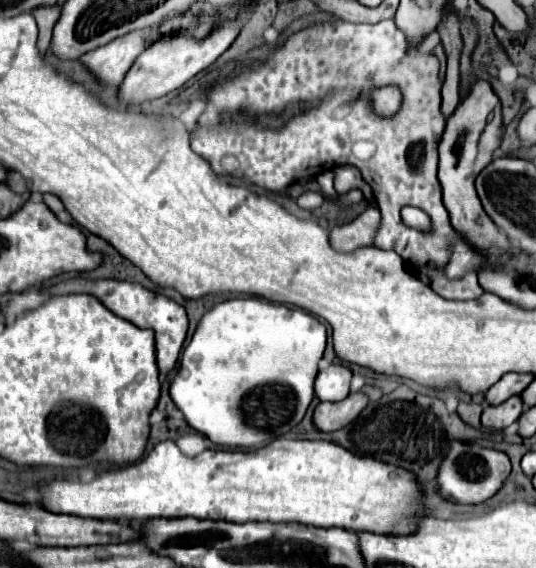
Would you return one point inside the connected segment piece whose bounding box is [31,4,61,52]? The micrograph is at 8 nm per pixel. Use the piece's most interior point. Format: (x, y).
(46, 16)

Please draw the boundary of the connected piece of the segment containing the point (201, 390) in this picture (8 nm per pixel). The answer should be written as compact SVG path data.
M233 298L233 300L225 300L215 304L209 312L203 314L203 318L199 320L199 326L191 338L191 342L185 346L183 354L181 354L181 362L179 362L179 370L171 382L171 398L175 402L175 406L183 412L187 424L191 428L195 428L197 432L201 432L203 436L207 436L211 442L221 444L221 446L231 446L231 448L259 448L265 446L261 442L271 442L283 434L287 434L293 426L297 426L311 400L313 400L313 380L317 374L317 364L325 352L325 326L311 316L309 312L301 310L301 308L289 308L285 304L277 304L277 302L269 302L263 298Z

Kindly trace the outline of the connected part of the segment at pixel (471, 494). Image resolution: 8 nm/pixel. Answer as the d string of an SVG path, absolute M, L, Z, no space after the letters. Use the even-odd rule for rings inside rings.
M451 440L449 450L447 450L447 454L439 466L439 474L437 474L435 482L437 482L439 494L443 498L447 498L449 502L481 504L501 488L501 484L505 482L509 472L511 472L511 462L509 462L505 452L485 448L485 446L479 446L475 442ZM477 472L479 472L479 480L477 480Z

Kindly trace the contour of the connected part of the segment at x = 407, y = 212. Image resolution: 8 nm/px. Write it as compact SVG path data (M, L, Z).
M405 206L403 208L403 222L423 234L431 232L431 218L421 210L421 208L413 208L413 206Z

